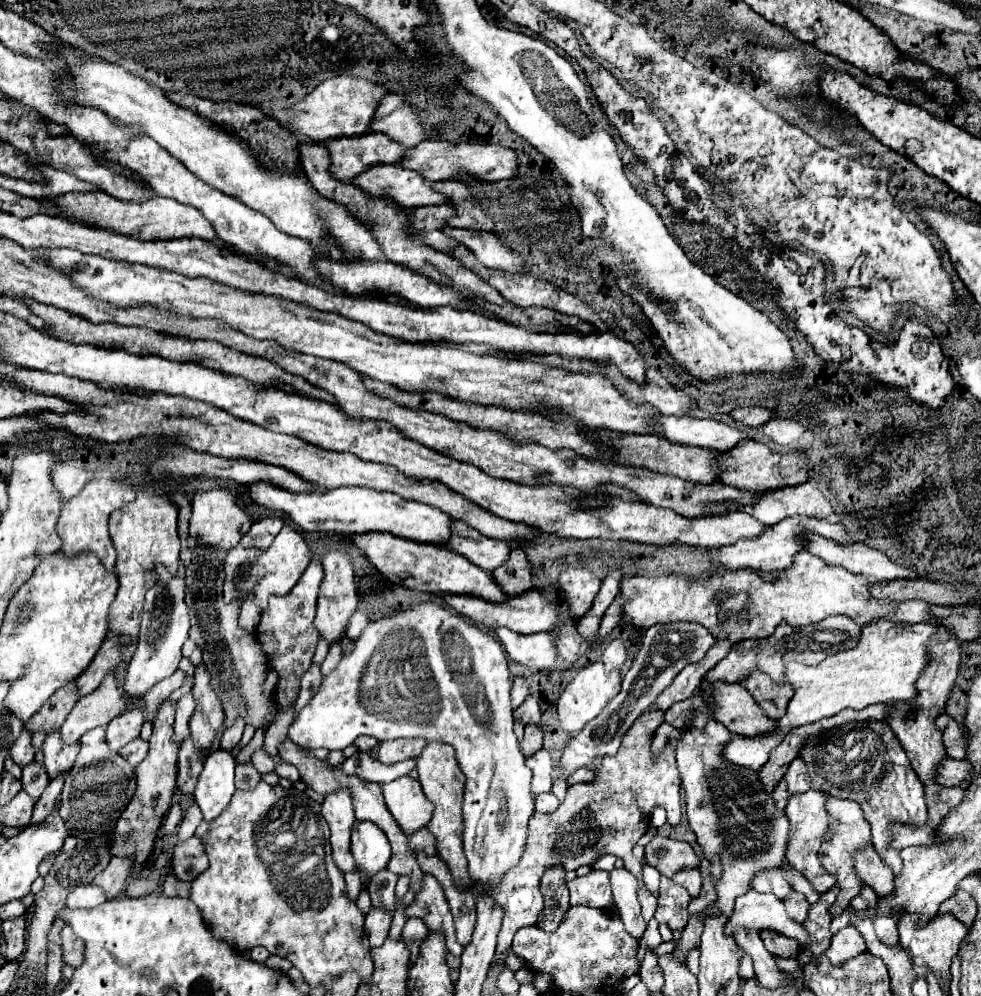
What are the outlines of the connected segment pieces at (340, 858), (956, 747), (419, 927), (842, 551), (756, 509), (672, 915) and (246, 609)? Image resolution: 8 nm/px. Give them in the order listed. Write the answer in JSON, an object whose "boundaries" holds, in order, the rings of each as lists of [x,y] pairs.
{"boundaries":[[[[339,790],[325,796],[325,802],[321,804],[321,816],[331,828],[331,848],[335,864],[341,868],[341,872],[359,872],[355,868],[355,858],[349,850],[351,826],[355,822],[351,794],[347,790]]],[[[943,714],[943,716],[937,716],[935,726],[943,732],[943,746],[945,746],[947,756],[963,760],[965,758],[965,736],[959,724],[951,716]]],[[[409,918],[403,928],[403,942],[411,950],[411,964],[415,962],[415,956],[419,956],[419,944],[427,938],[427,926],[419,918]]],[[[811,536],[811,540],[807,540],[807,552],[819,556],[825,564],[835,564],[847,568],[849,572],[863,574],[871,582],[889,582],[917,576],[913,570],[897,566],[883,552],[871,550],[865,544],[849,544],[843,548],[843,544],[831,544],[831,540],[823,540],[823,536]]],[[[807,480],[799,486],[787,486],[779,490],[767,490],[759,496],[755,504],[749,504],[747,508],[737,508],[753,518],[757,518],[761,524],[777,524],[783,518],[789,516],[815,516],[817,520],[835,520],[841,518],[831,510],[831,504],[821,494],[815,480]]],[[[661,878],[659,906],[654,918],[657,918],[659,923],[667,924],[673,932],[683,930],[689,920],[689,910],[687,910],[689,902],[691,896],[687,894],[687,890],[683,890],[679,884],[675,884],[669,878]]],[[[245,602],[243,608],[241,608],[241,614],[239,614],[239,626],[243,630],[247,630],[249,634],[255,634],[255,628],[257,628],[259,620],[261,620],[259,608],[253,602]]]]}

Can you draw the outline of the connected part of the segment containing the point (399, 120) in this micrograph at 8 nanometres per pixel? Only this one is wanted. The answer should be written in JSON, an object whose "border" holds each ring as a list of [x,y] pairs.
{"border":[[[387,94],[379,102],[379,108],[371,120],[371,130],[387,134],[391,140],[399,140],[399,144],[405,148],[413,148],[423,140],[431,140],[419,120],[419,114],[401,94]]]}

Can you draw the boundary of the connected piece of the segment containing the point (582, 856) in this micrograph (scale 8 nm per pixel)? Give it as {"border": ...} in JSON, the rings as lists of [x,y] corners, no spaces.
{"border":[[[661,712],[643,714],[631,730],[623,736],[619,752],[615,756],[605,756],[601,764],[593,770],[595,778],[591,782],[575,784],[567,790],[567,798],[559,804],[553,814],[535,812],[529,820],[527,844],[523,856],[507,880],[497,892],[497,902],[503,906],[503,926],[497,942],[495,962],[501,966],[503,954],[509,952],[515,932],[523,926],[537,924],[543,904],[535,904],[535,894],[539,894],[541,876],[549,868],[577,870],[581,864],[593,864],[597,852],[613,854],[623,860],[623,866],[633,874],[641,876],[644,862],[631,850],[637,840],[647,832],[651,812],[655,806],[661,806],[669,814],[669,824],[677,826],[681,820],[681,780],[675,766],[675,752],[671,746],[665,746],[663,754],[653,760],[651,756],[651,734],[663,722]]]}

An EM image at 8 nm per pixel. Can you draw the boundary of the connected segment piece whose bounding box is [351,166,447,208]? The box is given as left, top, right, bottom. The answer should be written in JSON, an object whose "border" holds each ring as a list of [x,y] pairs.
{"border":[[[401,166],[369,168],[363,176],[355,176],[351,182],[363,188],[369,196],[391,196],[391,200],[405,208],[447,204],[447,198],[435,192],[427,180],[413,170],[403,170]]]}

